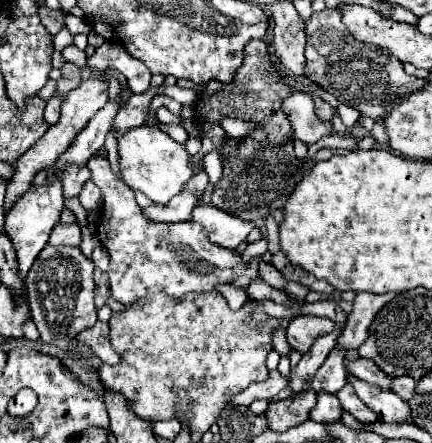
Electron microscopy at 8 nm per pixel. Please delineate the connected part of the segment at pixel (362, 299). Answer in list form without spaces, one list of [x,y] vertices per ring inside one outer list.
[[[359,292],[353,300],[353,310],[347,316],[347,324],[341,332],[341,336],[337,338],[337,346],[343,350],[355,350],[359,348],[359,344],[367,338],[367,330],[369,324],[373,320],[373,316],[381,310],[383,304],[387,304],[389,300],[393,300],[395,294],[369,294],[369,292]]]

